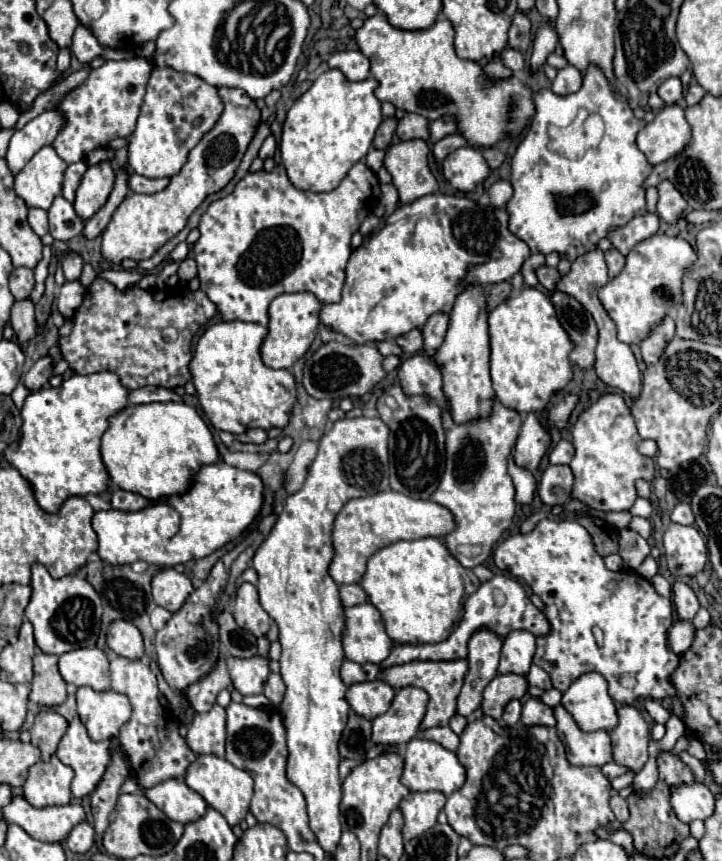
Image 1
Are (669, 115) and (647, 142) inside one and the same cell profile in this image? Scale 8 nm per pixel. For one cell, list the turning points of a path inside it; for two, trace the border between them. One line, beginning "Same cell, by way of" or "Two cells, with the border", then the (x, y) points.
Same cell, by way of (657, 124)

